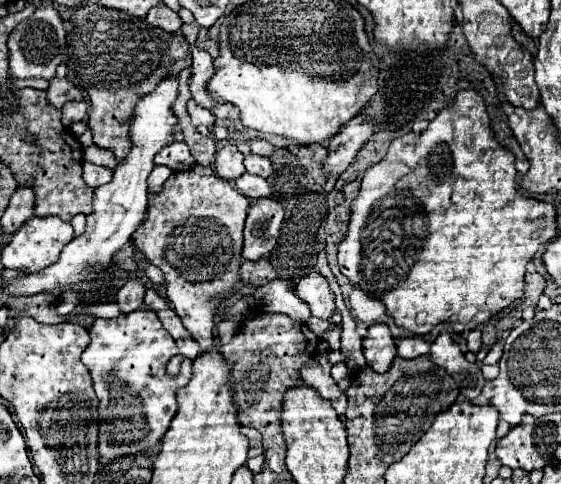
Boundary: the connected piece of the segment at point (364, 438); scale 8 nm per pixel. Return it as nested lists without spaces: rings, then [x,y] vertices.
[[[419,356],[415,360],[395,358],[385,374],[377,374],[371,368],[355,374],[353,384],[347,390],[349,406],[345,412],[351,468],[357,462],[391,464],[405,456],[431,428],[435,416],[449,410],[457,396],[459,392],[453,378],[447,372],[441,372],[441,368],[433,368],[433,364],[429,364],[429,356]]]

